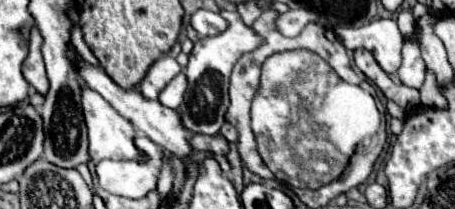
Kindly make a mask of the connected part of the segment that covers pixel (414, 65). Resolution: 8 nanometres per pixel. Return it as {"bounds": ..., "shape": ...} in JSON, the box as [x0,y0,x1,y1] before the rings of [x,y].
{"bounds":[398,34,424,90],"shape":[[[418,34],[414,42],[406,42],[402,48],[402,66],[398,70],[398,78],[402,80],[402,84],[419,90],[424,81],[424,60],[420,56],[420,48],[418,48]]]}

